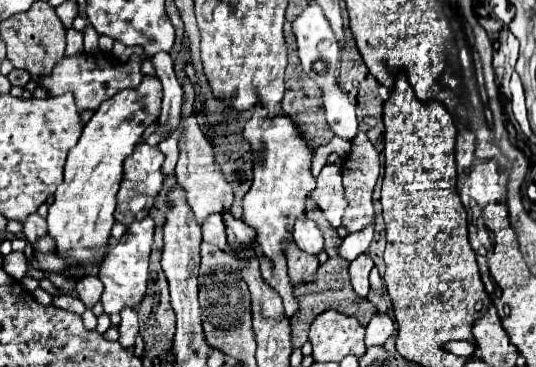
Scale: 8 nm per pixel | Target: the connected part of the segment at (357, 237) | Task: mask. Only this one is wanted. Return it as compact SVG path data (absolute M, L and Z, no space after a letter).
M369 224L369 228L363 228L355 234L349 234L345 240L343 240L343 246L339 248L341 256L347 258L349 262L353 262L359 254L365 254L369 244L373 240L373 224Z

